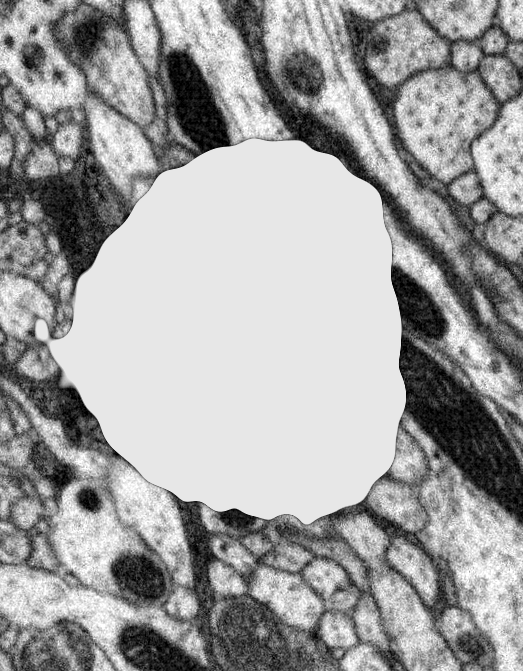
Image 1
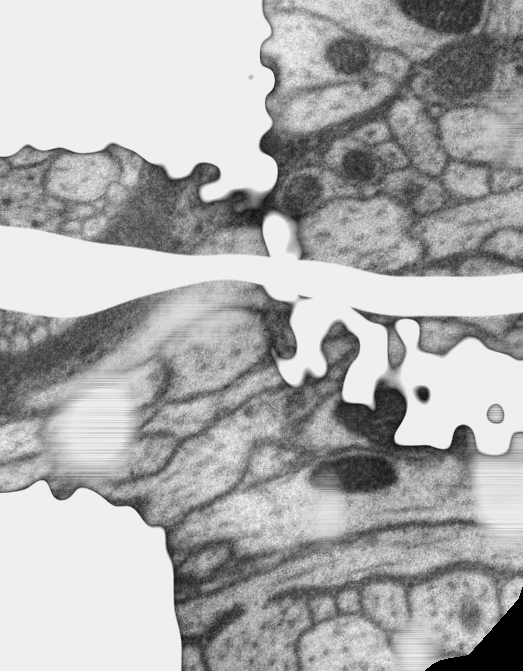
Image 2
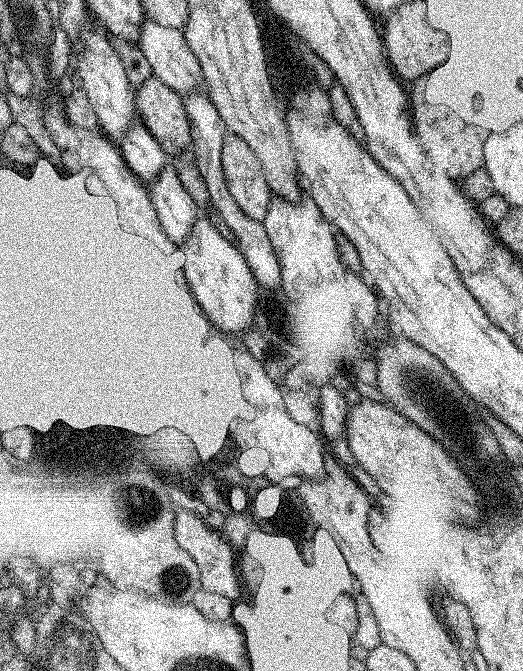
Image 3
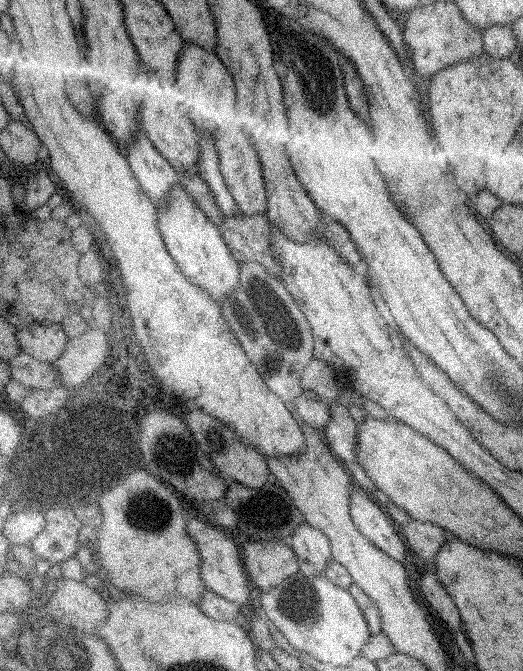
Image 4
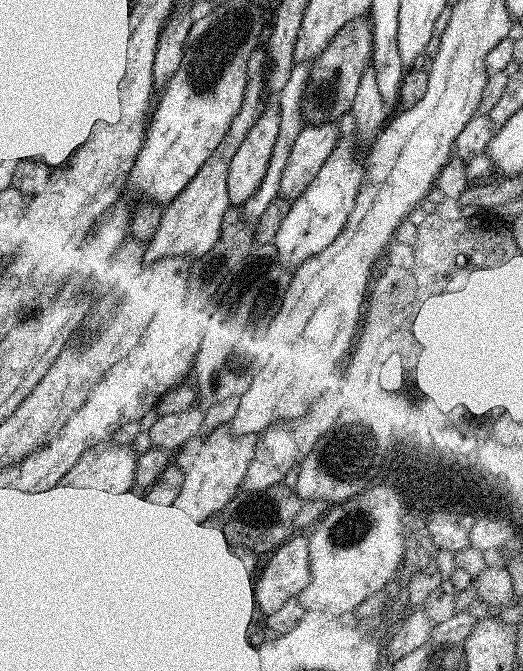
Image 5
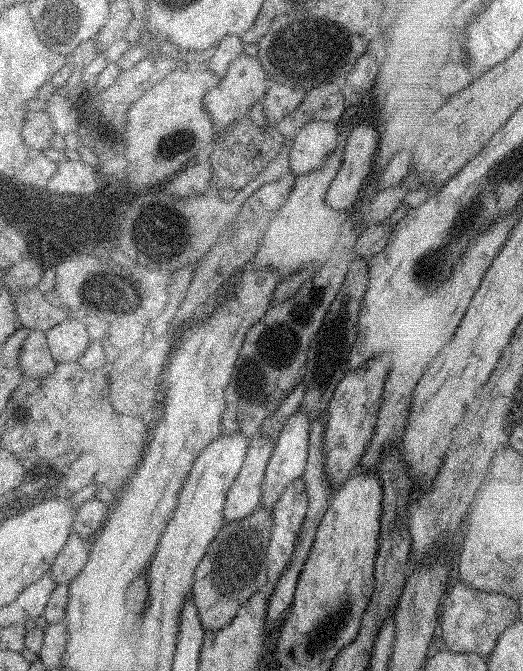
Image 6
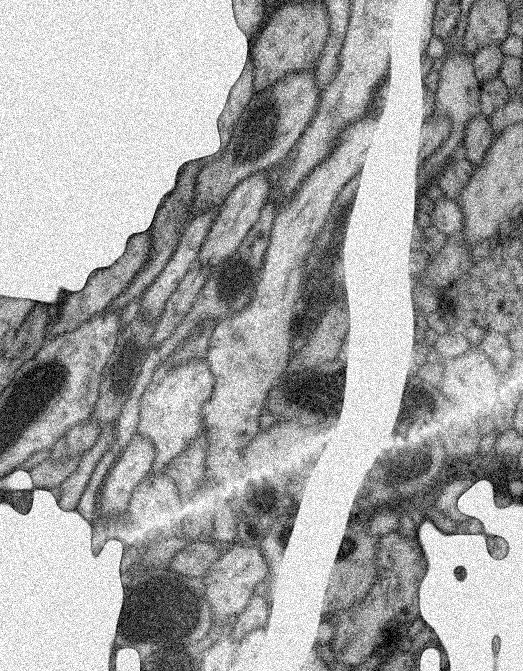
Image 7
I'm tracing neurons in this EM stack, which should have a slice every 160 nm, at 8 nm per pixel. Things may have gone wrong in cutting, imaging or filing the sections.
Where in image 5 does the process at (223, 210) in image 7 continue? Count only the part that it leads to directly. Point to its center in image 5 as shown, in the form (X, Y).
(312, 149)

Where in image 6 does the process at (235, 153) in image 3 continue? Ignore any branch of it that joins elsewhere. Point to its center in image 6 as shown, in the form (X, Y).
(287, 516)

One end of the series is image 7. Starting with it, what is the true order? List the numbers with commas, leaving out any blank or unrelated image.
7, 6, 5, 4, 3, 2, 1

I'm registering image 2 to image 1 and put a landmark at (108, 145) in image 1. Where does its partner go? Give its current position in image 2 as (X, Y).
(19, 428)

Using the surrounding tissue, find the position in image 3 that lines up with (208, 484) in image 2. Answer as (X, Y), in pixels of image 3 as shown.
(305, 207)

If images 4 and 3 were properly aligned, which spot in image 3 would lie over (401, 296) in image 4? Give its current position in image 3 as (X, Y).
(413, 298)

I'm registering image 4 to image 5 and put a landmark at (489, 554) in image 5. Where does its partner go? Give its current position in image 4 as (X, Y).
(29, 548)

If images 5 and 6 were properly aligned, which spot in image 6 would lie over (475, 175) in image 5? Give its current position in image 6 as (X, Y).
(60, 517)

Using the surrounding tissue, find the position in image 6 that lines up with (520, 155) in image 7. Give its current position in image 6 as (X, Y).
(35, 552)

